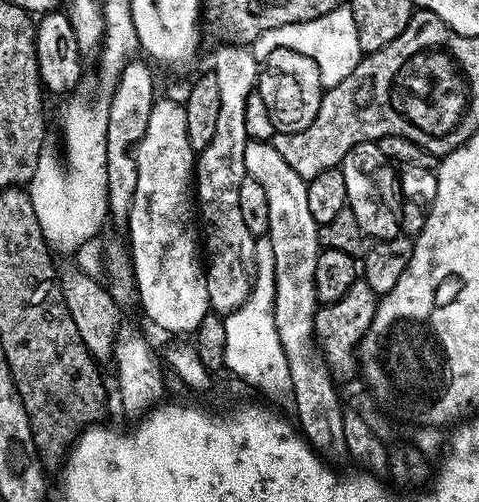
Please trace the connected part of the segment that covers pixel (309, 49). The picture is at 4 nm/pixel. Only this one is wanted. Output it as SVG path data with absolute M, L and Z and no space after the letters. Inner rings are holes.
M338 17L310 19L307 23L293 23L266 31L252 44L254 56L264 61L276 49L292 49L317 61L327 84L333 85L344 81L344 77L348 77L348 73L352 73L352 69L356 69L356 65L364 58L364 53L360 49L356 33L356 21L349 17L334 18Z

